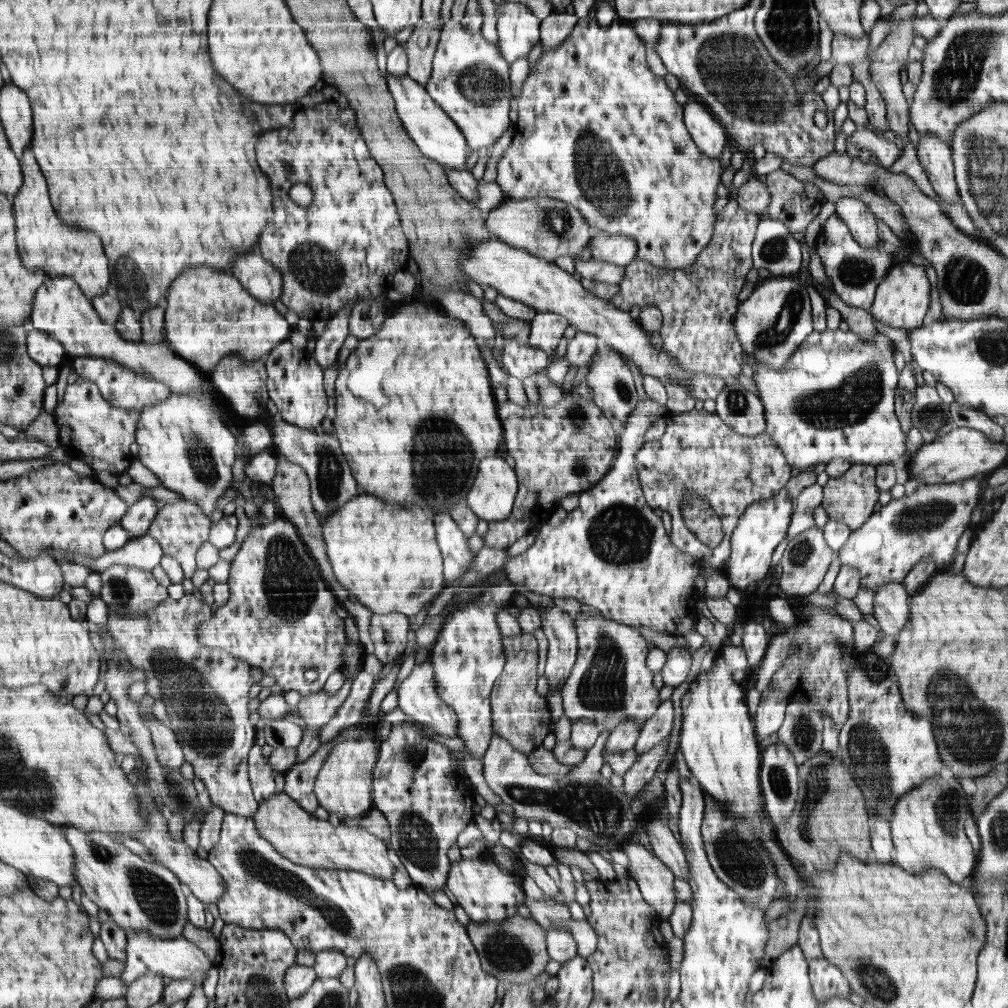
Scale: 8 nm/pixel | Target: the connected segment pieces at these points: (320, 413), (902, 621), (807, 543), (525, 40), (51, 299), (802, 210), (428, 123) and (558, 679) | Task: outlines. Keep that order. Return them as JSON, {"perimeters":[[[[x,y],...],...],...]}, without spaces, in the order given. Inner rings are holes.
{"perimeters":[[[[290,340],[280,342],[264,358],[267,368],[267,389],[269,397],[278,408],[278,414],[294,426],[314,430],[322,424],[328,412],[328,400],[322,384],[322,367],[315,359],[315,355],[306,347],[300,348]]],[[[902,583],[883,585],[874,597],[874,617],[886,634],[886,642],[878,652],[887,661],[894,655],[897,637],[910,621],[909,595]]],[[[813,526],[797,534],[794,540],[789,542],[781,559],[781,590],[785,594],[795,597],[806,597],[810,593],[814,593],[824,580],[832,558],[834,558],[834,552],[824,538],[823,529],[820,529],[818,526]]],[[[505,1],[497,18],[498,46],[508,62],[528,56],[534,45],[541,40],[541,19],[532,14],[526,4]]],[[[68,276],[49,277],[47,282],[36,290],[29,322],[30,328],[41,330],[63,343],[71,359],[114,360],[136,375],[166,384],[171,392],[176,392],[176,394],[196,394],[196,392],[208,394],[208,387],[206,387],[208,378],[200,374],[193,363],[180,358],[169,347],[135,343],[122,338],[116,326],[105,323],[99,317],[91,299],[80,290],[79,283]]],[[[781,169],[766,176],[765,186],[772,196],[768,203],[768,216],[783,222],[790,234],[805,233],[808,224],[818,216],[826,202],[818,186],[796,180]]],[[[389,73],[387,85],[393,98],[395,98],[397,111],[402,119],[403,126],[423,154],[433,162],[445,167],[446,171],[468,171],[465,163],[471,152],[468,149],[467,138],[460,131],[459,126],[447,116],[446,112],[438,107],[435,99],[428,95],[426,88],[408,75],[396,78]]],[[[557,606],[540,607],[536,610],[542,615],[542,631],[549,641],[548,661],[545,666],[549,691],[561,691],[578,658],[578,632],[574,632],[575,622],[568,616],[569,610]]]]}

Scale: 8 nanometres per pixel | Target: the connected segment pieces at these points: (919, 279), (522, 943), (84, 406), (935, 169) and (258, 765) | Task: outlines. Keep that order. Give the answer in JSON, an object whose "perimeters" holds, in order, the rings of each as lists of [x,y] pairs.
{"perimeters":[[[[910,262],[892,266],[888,274],[880,281],[875,292],[875,299],[869,312],[874,320],[892,326],[892,328],[915,329],[928,320],[930,308],[930,282],[926,277],[926,270],[920,265]]],[[[520,915],[510,916],[502,922],[473,922],[466,926],[468,936],[472,939],[479,957],[482,970],[504,980],[505,984],[520,984],[534,981],[534,978],[544,972],[546,964],[551,959],[547,953],[546,930],[534,919]]],[[[77,375],[74,384],[67,384],[63,401],[56,405],[52,415],[58,425],[60,447],[70,458],[86,462],[93,470],[108,470],[115,475],[116,472],[124,472],[132,464],[134,458],[130,446],[137,435],[140,410],[112,406],[96,382]]],[[[920,135],[918,161],[928,175],[934,192],[946,204],[960,204],[951,148],[933,135]]],[[[256,745],[248,757],[248,774],[255,798],[262,802],[276,793],[274,774],[269,758],[262,754],[262,746]]]]}

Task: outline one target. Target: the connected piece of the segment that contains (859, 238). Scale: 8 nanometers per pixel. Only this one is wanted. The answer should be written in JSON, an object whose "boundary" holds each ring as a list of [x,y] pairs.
{"boundary":[[[841,198],[838,199],[835,204],[835,213],[834,216],[840,217],[846,226],[849,228],[849,232],[853,237],[853,240],[862,248],[862,249],[876,249],[882,242],[882,236],[878,227],[876,226],[876,216],[868,208],[867,204],[859,199],[855,198]]]}

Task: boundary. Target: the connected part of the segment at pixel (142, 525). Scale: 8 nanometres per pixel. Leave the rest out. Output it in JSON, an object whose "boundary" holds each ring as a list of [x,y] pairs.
{"boundary":[[[141,496],[119,522],[120,526],[128,532],[130,539],[144,536],[152,524],[158,522],[160,510],[156,506],[156,499]]]}

